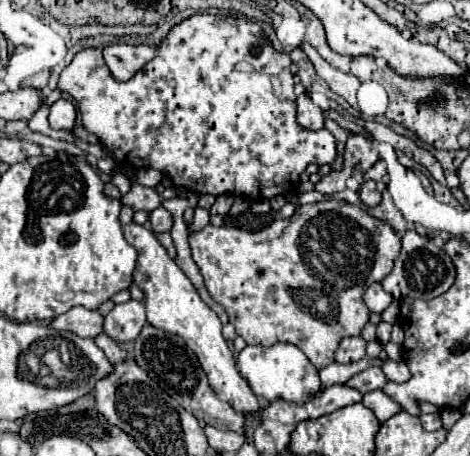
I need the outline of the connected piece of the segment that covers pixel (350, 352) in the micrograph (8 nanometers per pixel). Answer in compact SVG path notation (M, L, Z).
M347 337L339 343L339 349L335 351L337 363L353 363L365 357L365 339L363 337Z

